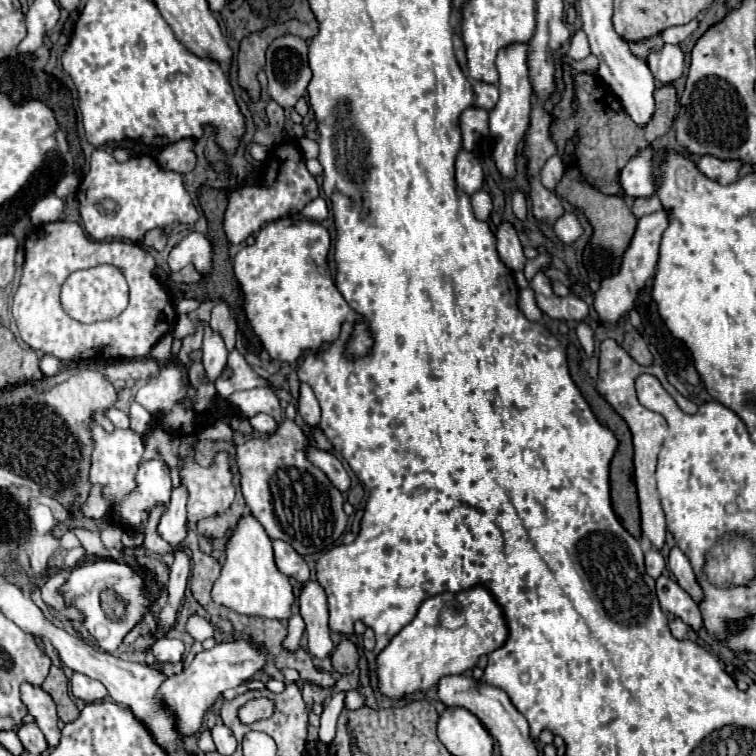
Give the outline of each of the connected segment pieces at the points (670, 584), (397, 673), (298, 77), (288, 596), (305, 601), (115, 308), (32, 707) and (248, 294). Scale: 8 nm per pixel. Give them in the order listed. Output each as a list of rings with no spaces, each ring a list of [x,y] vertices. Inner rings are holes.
[[[660,576],[656,580],[656,594],[664,612],[682,618],[694,630],[702,626],[702,614],[698,604],[690,598],[690,594],[684,588],[680,588],[680,584],[674,578]]]
[[[474,586],[454,594],[460,604],[466,606],[466,622],[458,630],[446,630],[440,626],[440,608],[444,606],[444,596],[428,598],[420,608],[416,618],[404,626],[392,642],[378,654],[378,678],[380,692],[390,698],[402,698],[422,688],[434,688],[442,676],[462,674],[476,666],[482,654],[490,654],[500,648],[508,638],[508,626],[500,604],[494,600],[492,592],[484,586]]]
[[[292,34],[276,38],[266,50],[264,72],[268,76],[268,94],[272,96],[272,100],[276,100],[282,108],[294,108],[298,98],[306,94],[306,86],[312,78],[312,70],[308,66],[308,42]]]
[[[250,514],[240,518],[238,526],[234,528],[228,540],[226,562],[222,566],[220,578],[212,588],[212,600],[244,616],[256,616],[256,618],[268,618],[268,620],[290,618],[290,608],[294,604],[292,584],[288,576],[276,568],[272,542],[266,536],[262,524]]]
[[[318,582],[304,584],[304,590],[298,600],[300,600],[300,614],[306,622],[308,652],[318,660],[330,658],[334,644],[330,638],[328,604],[326,604],[326,594],[322,586]]]
[[[102,264],[96,268],[80,270],[68,276],[68,280],[62,286],[62,306],[68,316],[72,316],[78,322],[92,324],[98,320],[110,320],[122,314],[128,306],[128,286],[124,276],[118,268]]]
[[[26,682],[20,688],[20,696],[22,696],[22,702],[26,704],[28,714],[34,716],[38,728],[46,736],[48,746],[56,748],[60,742],[60,730],[56,726],[58,716],[56,716],[56,704],[54,704],[52,696],[48,692],[44,692],[40,686],[32,686]]]
[[[278,218],[274,222],[268,222],[260,230],[256,244],[244,246],[234,258],[234,274],[244,294],[246,318],[254,334],[260,338],[262,346],[274,360],[296,362],[304,350],[318,350],[324,342],[334,342],[340,336],[342,322],[354,316],[354,310],[338,292],[328,270],[328,250],[330,234],[324,226],[310,220],[292,222],[288,218]]]

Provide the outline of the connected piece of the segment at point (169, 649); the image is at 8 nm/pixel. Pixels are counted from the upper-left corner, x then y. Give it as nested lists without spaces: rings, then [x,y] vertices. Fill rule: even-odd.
[[[162,638],[152,646],[152,654],[158,662],[178,664],[182,662],[182,656],[184,656],[184,644],[174,638]]]

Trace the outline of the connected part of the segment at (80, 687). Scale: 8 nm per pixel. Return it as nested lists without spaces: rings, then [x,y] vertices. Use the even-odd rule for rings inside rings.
[[[74,672],[70,678],[70,690],[72,690],[74,698],[80,698],[84,702],[96,702],[96,700],[102,700],[108,696],[102,682],[92,680],[86,674],[78,674],[78,672]]]

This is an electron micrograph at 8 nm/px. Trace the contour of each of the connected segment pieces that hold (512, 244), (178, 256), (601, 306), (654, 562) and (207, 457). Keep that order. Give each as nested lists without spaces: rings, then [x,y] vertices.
[[[502,222],[498,226],[496,232],[498,238],[498,254],[502,258],[502,262],[510,268],[510,270],[522,270],[526,264],[526,258],[522,254],[522,244],[516,236],[516,230],[510,222]]]
[[[190,232],[178,244],[172,246],[168,256],[168,268],[179,271],[186,264],[194,264],[200,274],[208,274],[212,270],[212,244],[200,232]]]
[[[666,210],[642,216],[638,220],[636,234],[634,234],[634,238],[632,238],[632,242],[630,242],[624,258],[622,258],[620,272],[616,276],[610,276],[610,278],[602,280],[602,286],[596,292],[596,296],[594,296],[594,308],[596,308],[596,312],[600,314],[600,318],[604,322],[616,322],[622,314],[626,314],[634,306],[638,290],[646,284],[648,278],[652,278],[652,274],[656,270],[660,238],[662,238],[662,234],[664,234],[666,228],[668,228],[668,212]]]
[[[648,550],[646,552],[646,572],[652,578],[658,578],[664,572],[664,558],[658,550]]]
[[[200,440],[200,442],[198,442],[198,448],[196,448],[196,456],[194,456],[194,460],[196,460],[200,466],[212,466],[214,456],[216,456],[218,452],[234,454],[234,446],[232,446],[232,444],[226,444],[226,442]]]

